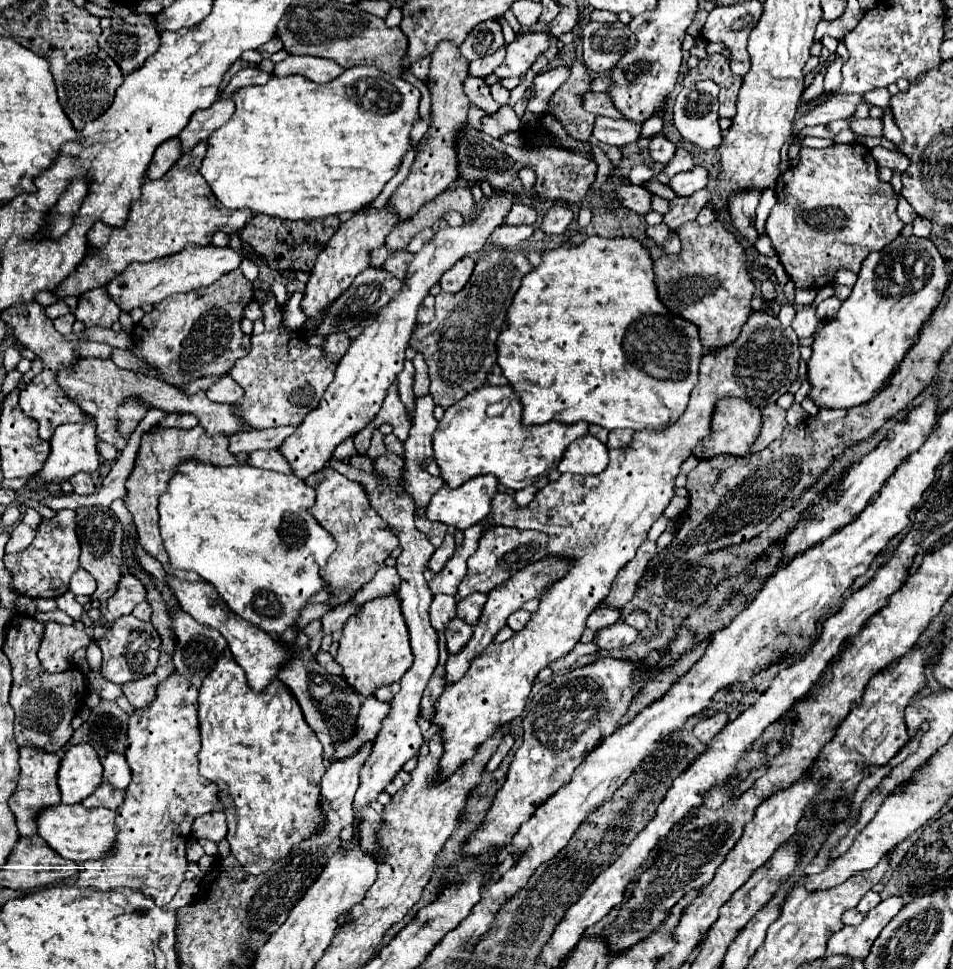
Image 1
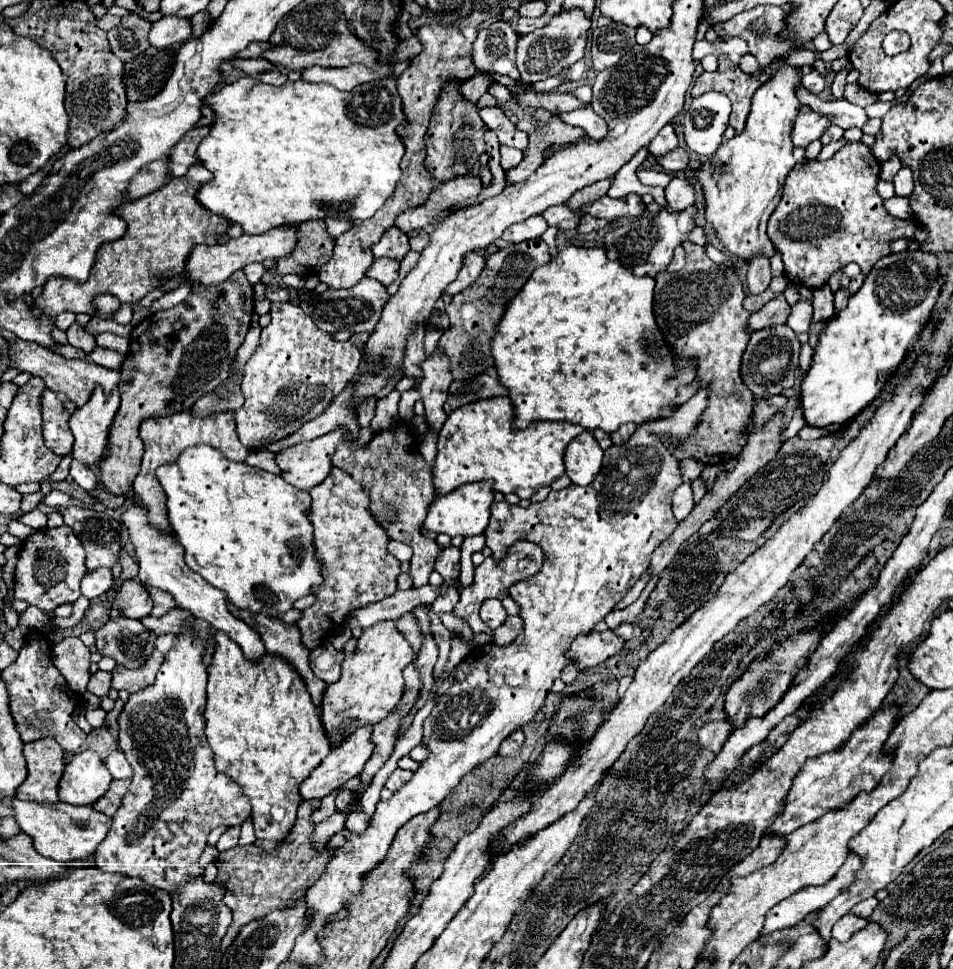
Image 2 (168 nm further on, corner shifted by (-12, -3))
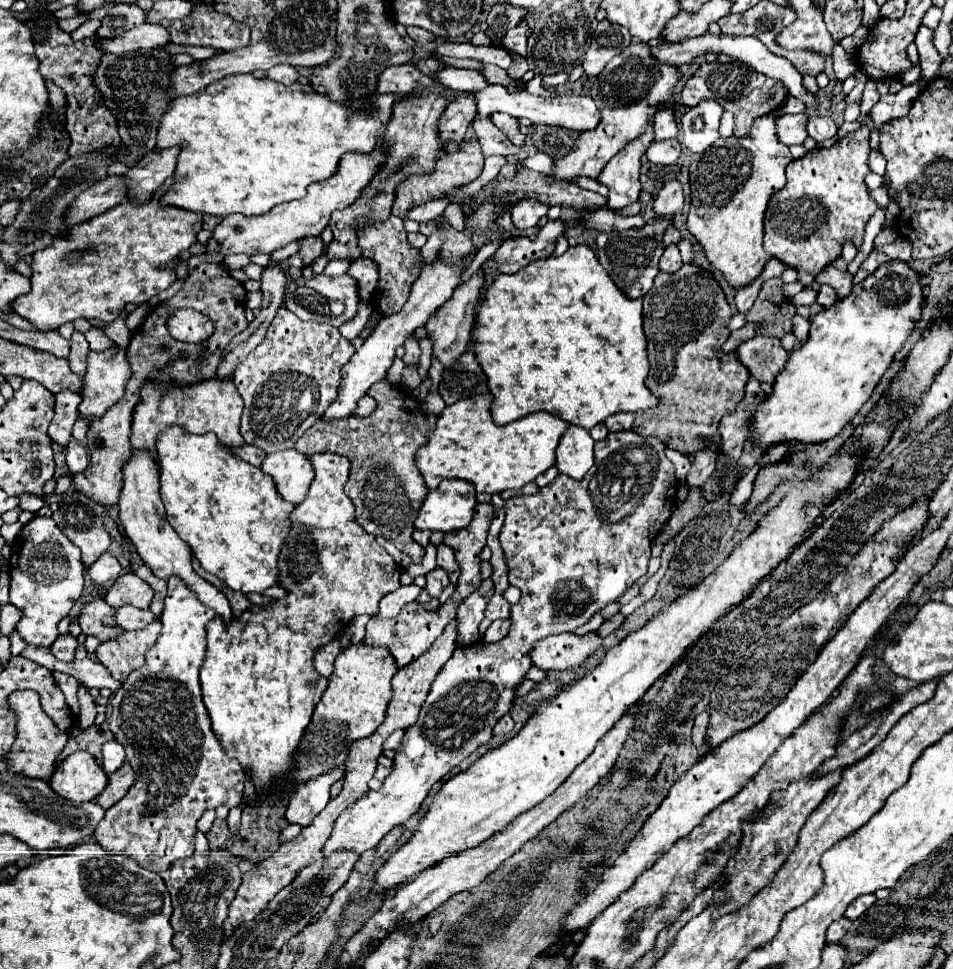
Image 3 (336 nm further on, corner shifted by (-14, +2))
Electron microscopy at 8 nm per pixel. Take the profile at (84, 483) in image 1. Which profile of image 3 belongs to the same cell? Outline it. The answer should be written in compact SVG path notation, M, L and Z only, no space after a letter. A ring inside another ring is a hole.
M71 437L71 441L67 443L67 467L69 467L69 471L79 473L79 471L87 469L87 465L89 465L87 449L75 437Z

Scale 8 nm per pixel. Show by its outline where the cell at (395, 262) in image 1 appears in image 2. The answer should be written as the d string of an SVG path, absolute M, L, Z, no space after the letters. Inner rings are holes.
M377 258L377 260L373 260L373 266L369 268L367 276L379 280L385 286L389 286L391 282L395 282L399 278L399 260Z

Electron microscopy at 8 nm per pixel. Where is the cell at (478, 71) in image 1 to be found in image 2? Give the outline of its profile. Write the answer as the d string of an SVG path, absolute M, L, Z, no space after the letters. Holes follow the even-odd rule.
M479 72L479 74L475 74L473 78L469 78L469 82L465 82L465 86L463 86L463 96L465 96L465 98L473 98L473 102L477 102L477 100L487 92L487 88L491 86L491 82L493 82L491 74Z

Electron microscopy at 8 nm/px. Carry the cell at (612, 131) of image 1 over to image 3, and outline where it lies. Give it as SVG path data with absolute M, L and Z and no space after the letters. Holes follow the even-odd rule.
M487 85L485 89L473 91L473 99L477 103L477 113L481 117L491 117L493 113L507 113L515 119L529 119L535 125L555 125L573 131L589 131L595 129L599 123L599 109L591 97L581 95L559 95L559 97L541 97L529 95L525 91L509 91L501 85Z

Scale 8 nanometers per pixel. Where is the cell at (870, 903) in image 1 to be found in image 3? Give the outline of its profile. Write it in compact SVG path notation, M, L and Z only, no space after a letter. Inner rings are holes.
M863 895L863 897L857 897L849 907L847 907L847 911L845 911L845 917L847 919L857 919L859 915L863 915L865 911L867 911L867 907L871 907L873 903L875 903L875 895Z

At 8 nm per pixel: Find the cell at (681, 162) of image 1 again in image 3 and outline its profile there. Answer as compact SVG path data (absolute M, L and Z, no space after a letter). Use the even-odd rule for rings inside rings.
M667 139L667 141L653 141L649 149L645 151L647 159L655 165L671 165L679 159L681 155L681 145L677 139Z

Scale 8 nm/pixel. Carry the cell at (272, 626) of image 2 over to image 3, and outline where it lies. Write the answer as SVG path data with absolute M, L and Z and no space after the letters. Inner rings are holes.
M223 585L221 591L223 591L225 597L229 599L229 603L233 603L231 609L233 609L233 613L235 613L237 617L239 617L239 613L245 613L245 611L251 607L251 603L247 601L247 597L245 597L243 593L235 593L233 589L227 589L227 585Z

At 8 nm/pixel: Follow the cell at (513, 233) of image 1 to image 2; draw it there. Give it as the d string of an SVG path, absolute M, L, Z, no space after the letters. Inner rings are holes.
M533 216L533 218L527 218L525 222L509 226L509 230L505 230L505 234L503 234L503 240L509 244L537 240L537 238L541 238L541 234L545 230L547 230L547 222L543 220L543 216Z

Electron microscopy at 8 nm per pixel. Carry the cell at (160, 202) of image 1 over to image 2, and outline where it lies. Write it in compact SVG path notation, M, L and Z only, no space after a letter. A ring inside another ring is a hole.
M195 164L195 172L197 176L171 178L161 190L121 206L117 214L127 220L125 236L101 246L87 282L77 284L67 278L51 278L45 284L43 294L33 302L33 314L47 314L51 318L67 310L75 314L93 314L95 308L91 300L101 292L109 292L121 302L133 304L153 290L155 284L159 286L159 278L163 274L181 272L195 244L217 244L217 238L229 228L229 220L209 214L209 210L197 202L197 190L211 180L211 174L201 164Z

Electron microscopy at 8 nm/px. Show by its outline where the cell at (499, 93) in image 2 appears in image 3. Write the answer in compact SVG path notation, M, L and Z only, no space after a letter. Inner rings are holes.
M445 67L445 69L439 69L437 79L439 79L439 83L443 83L445 87L449 87L455 93L459 93L459 91L473 91L473 89L481 89L481 87L489 85L483 79L483 75L479 75L479 71L473 71L473 69Z

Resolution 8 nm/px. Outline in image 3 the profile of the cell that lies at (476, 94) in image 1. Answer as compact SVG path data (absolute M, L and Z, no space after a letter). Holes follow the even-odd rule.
M495 113L495 115L491 115L491 119L507 135L507 139L513 145L523 145L525 143L525 135L519 131L519 121L515 117L505 115L505 113Z

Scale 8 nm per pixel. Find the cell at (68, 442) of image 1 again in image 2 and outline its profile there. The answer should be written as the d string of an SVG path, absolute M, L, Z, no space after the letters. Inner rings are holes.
M97 388L91 400L77 408L73 418L69 420L71 432L75 436L71 458L81 460L85 466L95 466L105 456L109 446L109 426L119 410L119 392L111 392L109 396Z

